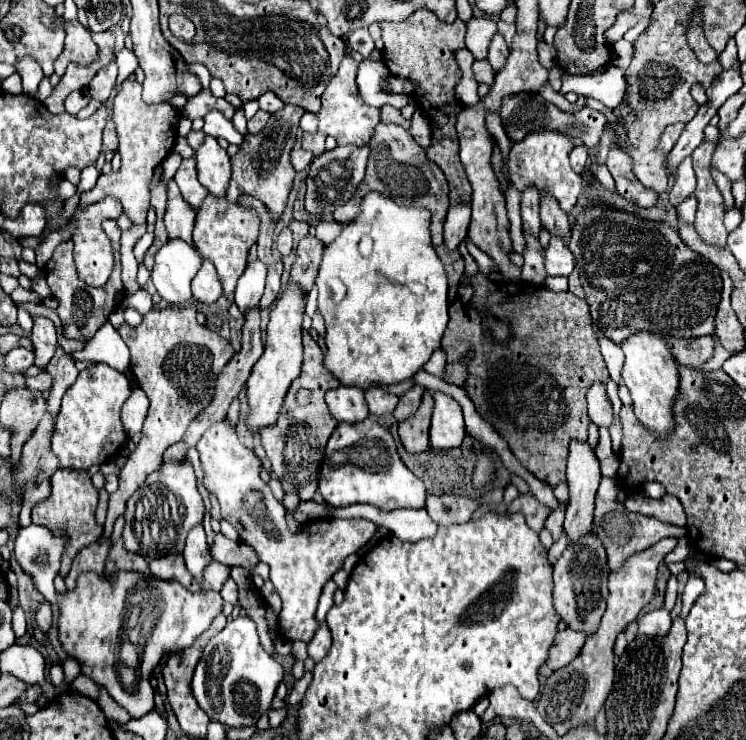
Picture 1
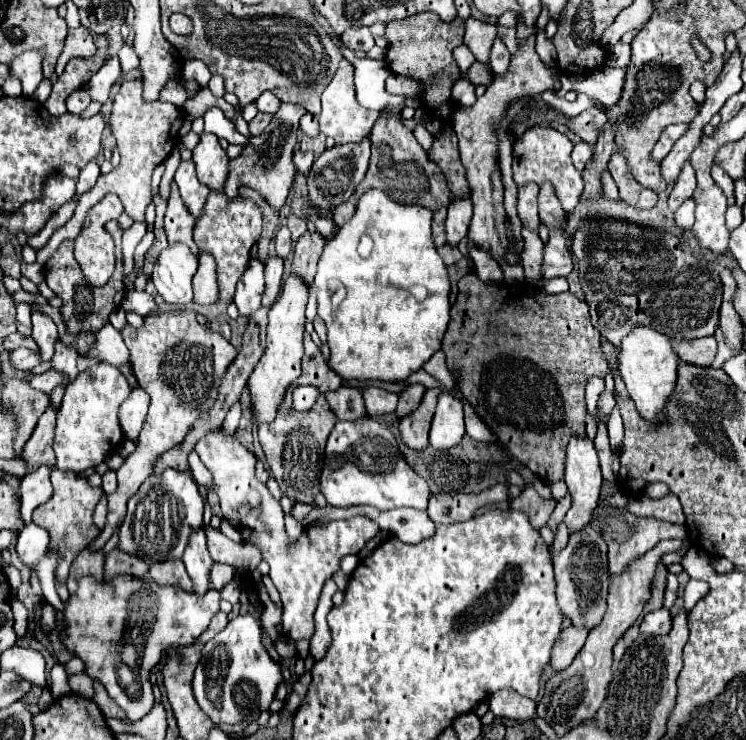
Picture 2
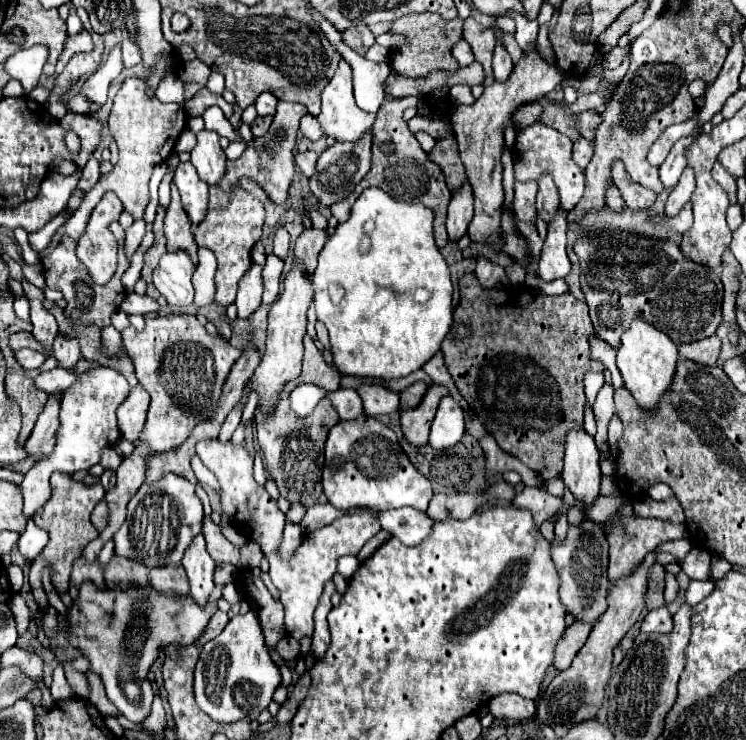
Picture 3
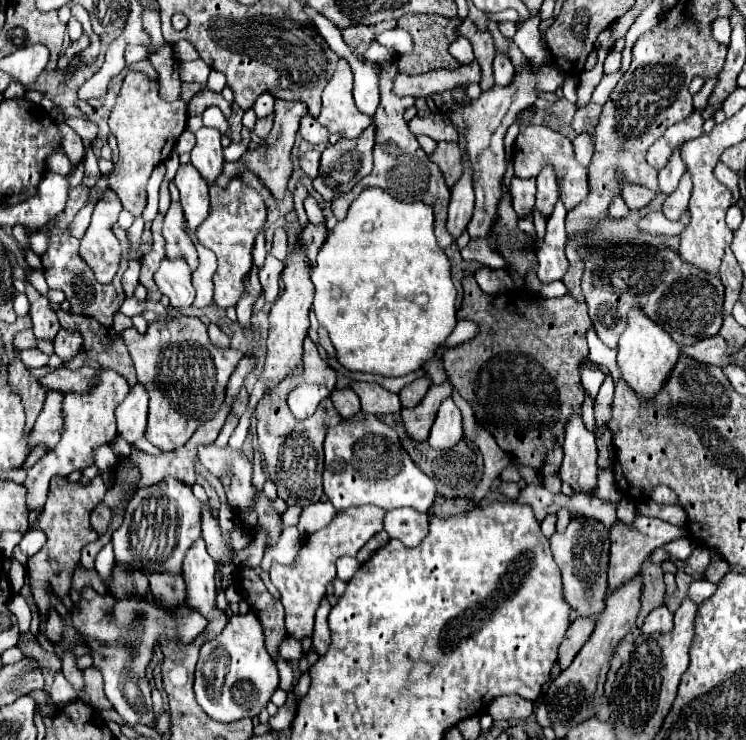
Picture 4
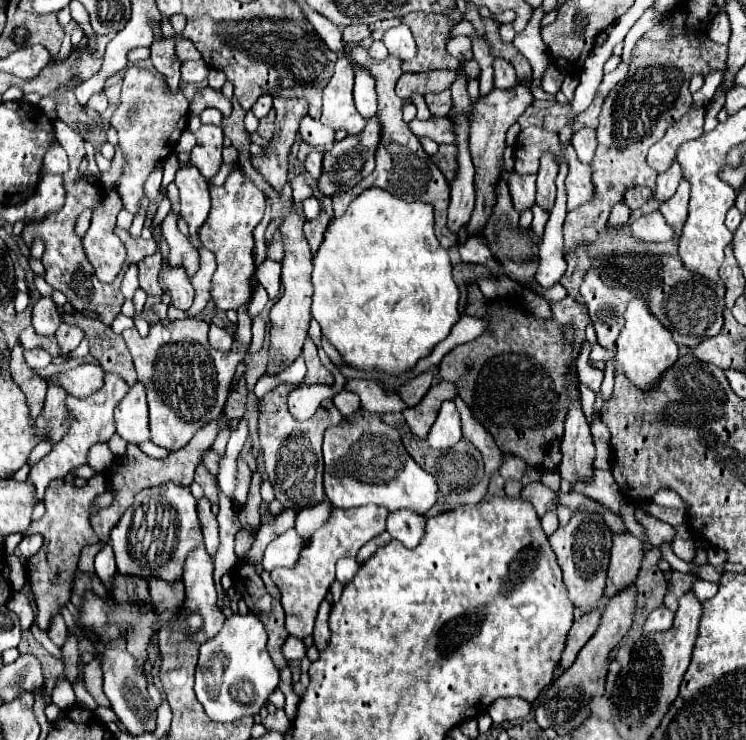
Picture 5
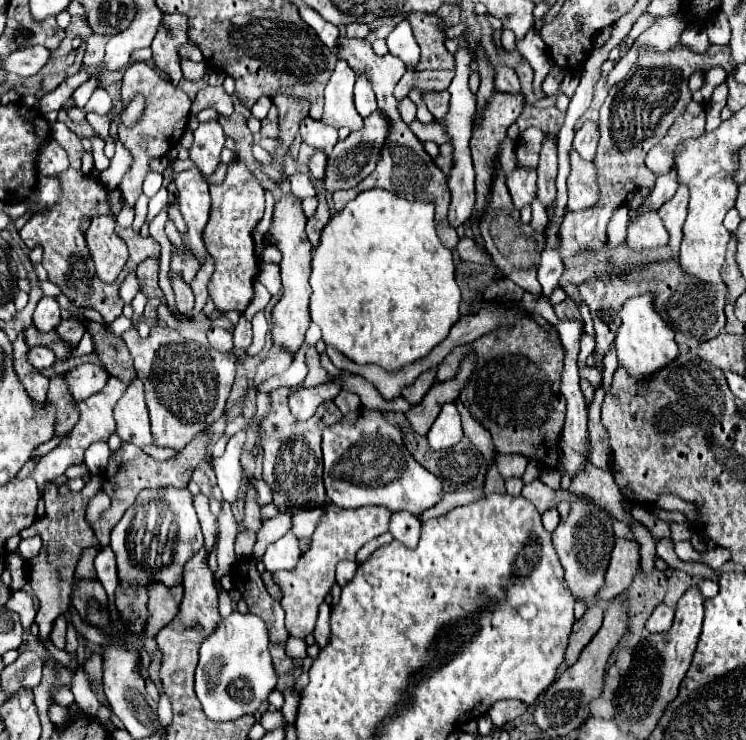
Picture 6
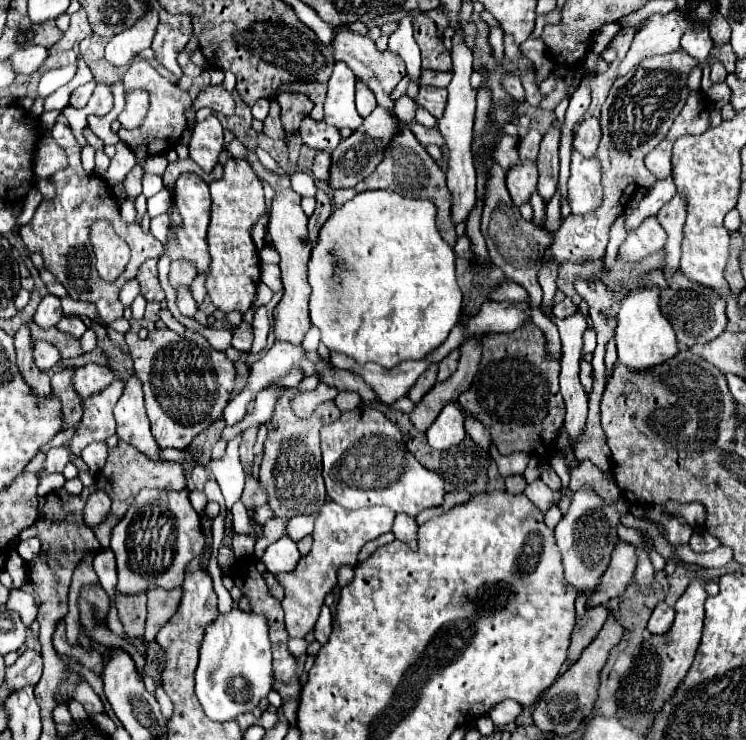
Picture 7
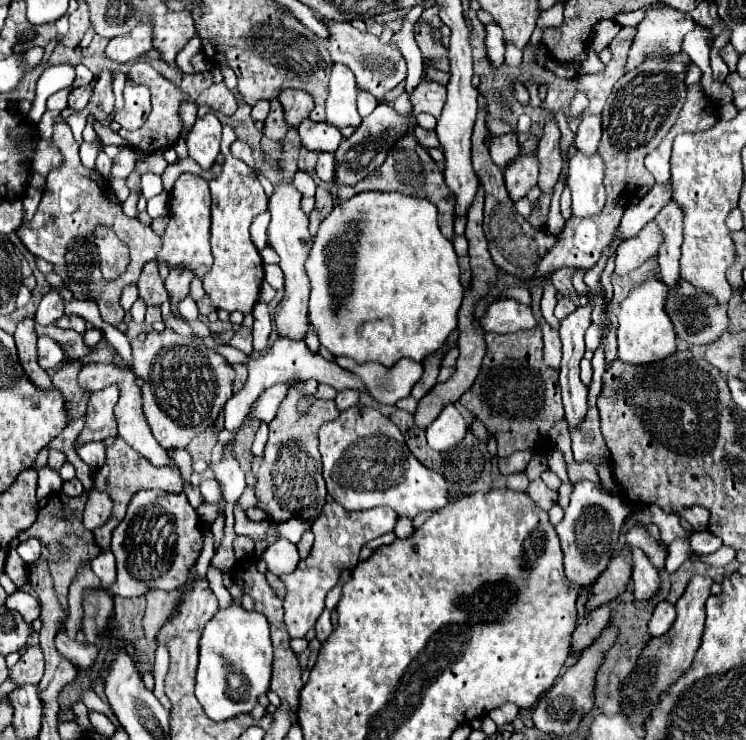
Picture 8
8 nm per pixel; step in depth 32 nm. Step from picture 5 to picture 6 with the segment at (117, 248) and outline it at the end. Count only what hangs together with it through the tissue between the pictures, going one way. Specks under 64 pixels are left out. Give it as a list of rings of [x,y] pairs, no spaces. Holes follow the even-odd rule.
[[[108,192],[110,212],[92,218],[92,226],[86,230],[86,246],[94,260],[96,276],[102,282],[114,282],[128,260],[128,248],[114,232],[116,214],[122,210],[122,206],[124,202],[120,200],[120,192]]]

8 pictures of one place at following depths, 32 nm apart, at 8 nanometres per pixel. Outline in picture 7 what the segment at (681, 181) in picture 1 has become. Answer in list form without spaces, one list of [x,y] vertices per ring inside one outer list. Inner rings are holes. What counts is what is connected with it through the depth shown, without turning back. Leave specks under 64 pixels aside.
[[[678,194],[674,196],[668,204],[664,204],[664,208],[658,212],[658,220],[662,224],[662,228],[668,234],[668,242],[664,246],[666,250],[666,260],[664,266],[666,270],[674,270],[678,268],[678,260],[680,260],[680,244],[682,244],[682,226],[686,220],[686,200]]]

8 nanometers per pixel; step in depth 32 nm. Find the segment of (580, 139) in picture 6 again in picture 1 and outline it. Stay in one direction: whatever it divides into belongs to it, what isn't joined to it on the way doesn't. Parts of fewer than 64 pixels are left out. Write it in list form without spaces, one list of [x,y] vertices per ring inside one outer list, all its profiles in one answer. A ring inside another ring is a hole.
[[[576,146],[576,148],[570,152],[570,166],[572,166],[572,170],[574,170],[576,174],[582,172],[586,160],[588,160],[588,150],[586,150],[584,146]]]

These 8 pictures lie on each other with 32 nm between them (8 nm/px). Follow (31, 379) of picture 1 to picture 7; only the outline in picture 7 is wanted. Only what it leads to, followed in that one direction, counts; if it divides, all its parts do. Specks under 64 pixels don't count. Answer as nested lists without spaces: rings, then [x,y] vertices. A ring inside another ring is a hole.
[[[86,364],[74,370],[72,376],[72,386],[76,390],[78,396],[88,398],[94,392],[100,392],[108,386],[108,382],[112,382],[116,376],[108,366],[100,366],[100,364]]]

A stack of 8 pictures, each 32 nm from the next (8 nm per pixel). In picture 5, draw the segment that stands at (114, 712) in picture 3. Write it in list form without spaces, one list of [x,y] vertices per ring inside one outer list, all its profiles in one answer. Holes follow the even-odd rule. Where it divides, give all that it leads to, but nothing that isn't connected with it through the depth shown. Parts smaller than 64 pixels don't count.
[[[92,660],[84,668],[84,684],[98,706],[110,707],[110,702],[103,691],[103,677],[98,660]]]

